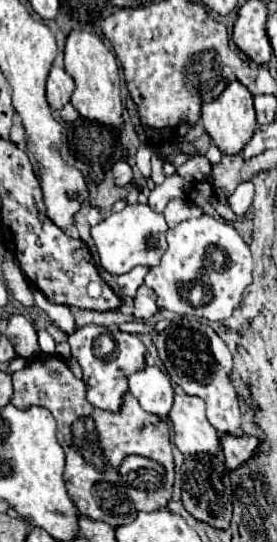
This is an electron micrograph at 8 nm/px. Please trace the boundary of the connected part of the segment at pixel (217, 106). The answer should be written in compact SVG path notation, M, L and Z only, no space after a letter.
M236 79L230 81L228 87L218 97L214 97L210 103L202 103L202 125L222 153L226 155L240 153L258 127L252 93L240 81Z

